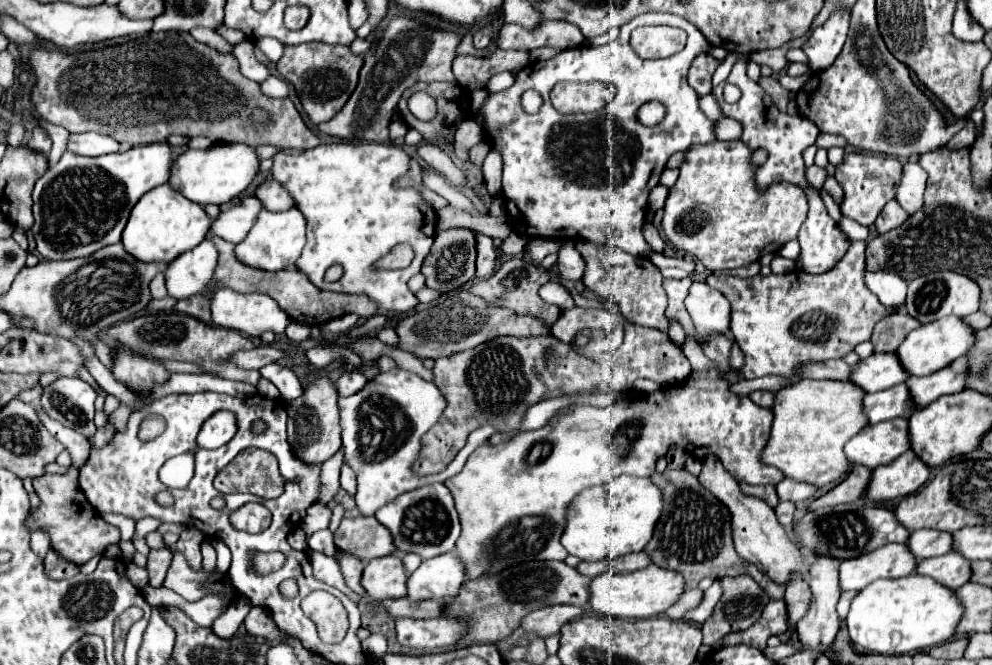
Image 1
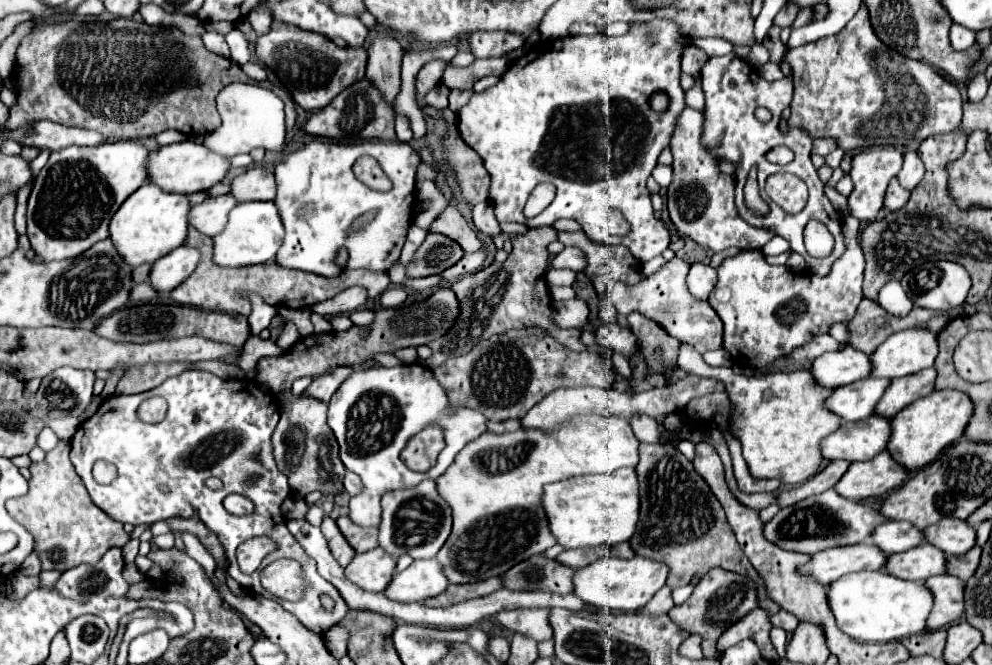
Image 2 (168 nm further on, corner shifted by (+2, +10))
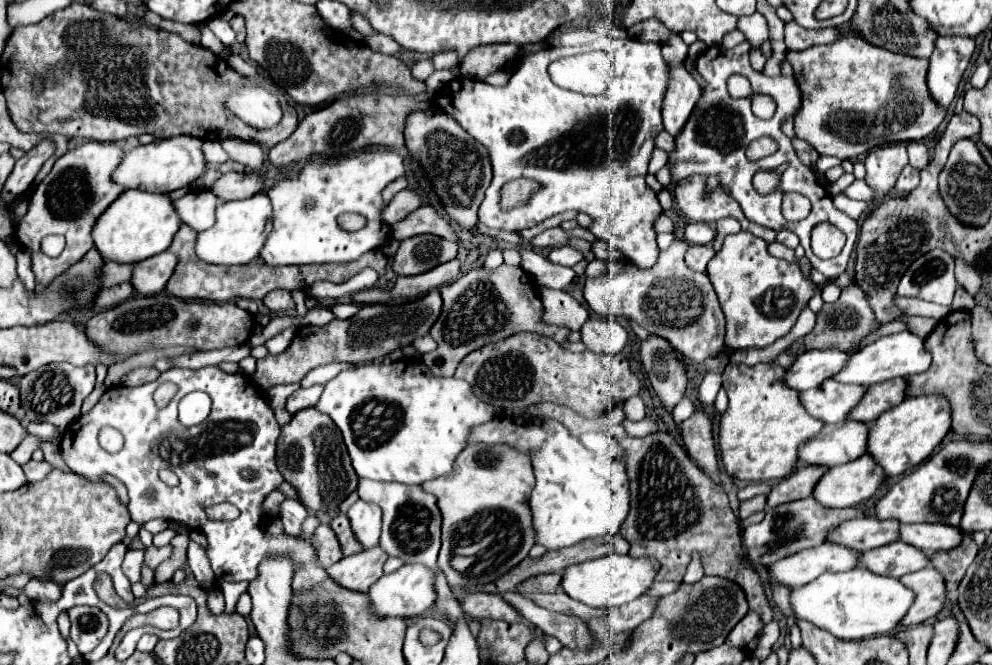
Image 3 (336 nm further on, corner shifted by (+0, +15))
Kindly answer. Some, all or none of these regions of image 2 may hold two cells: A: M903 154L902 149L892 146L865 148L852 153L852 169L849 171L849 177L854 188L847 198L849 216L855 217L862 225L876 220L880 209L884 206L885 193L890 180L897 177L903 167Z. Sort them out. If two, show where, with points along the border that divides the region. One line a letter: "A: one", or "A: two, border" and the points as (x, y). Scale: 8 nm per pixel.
A: one

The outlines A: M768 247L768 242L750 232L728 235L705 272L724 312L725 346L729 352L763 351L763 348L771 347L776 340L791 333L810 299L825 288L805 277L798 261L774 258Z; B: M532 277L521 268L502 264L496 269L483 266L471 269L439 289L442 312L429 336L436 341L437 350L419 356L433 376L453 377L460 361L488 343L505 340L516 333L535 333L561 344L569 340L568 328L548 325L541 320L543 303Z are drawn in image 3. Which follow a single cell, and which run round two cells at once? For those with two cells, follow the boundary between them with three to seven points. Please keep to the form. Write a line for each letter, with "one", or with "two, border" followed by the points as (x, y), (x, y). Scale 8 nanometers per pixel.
A: one
B: one

